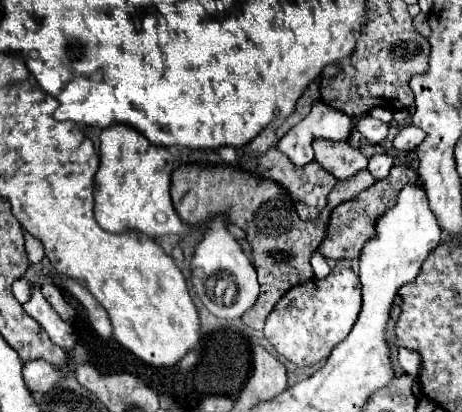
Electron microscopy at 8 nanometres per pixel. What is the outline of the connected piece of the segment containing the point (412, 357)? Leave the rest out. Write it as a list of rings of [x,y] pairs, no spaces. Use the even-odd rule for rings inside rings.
[[[399,348],[399,366],[407,372],[407,374],[411,374],[413,378],[415,378],[415,388],[413,388],[413,392],[415,394],[419,394],[419,396],[423,396],[423,392],[421,392],[421,384],[419,384],[419,372],[421,372],[421,356],[415,352],[415,350],[411,350],[411,348]]]

